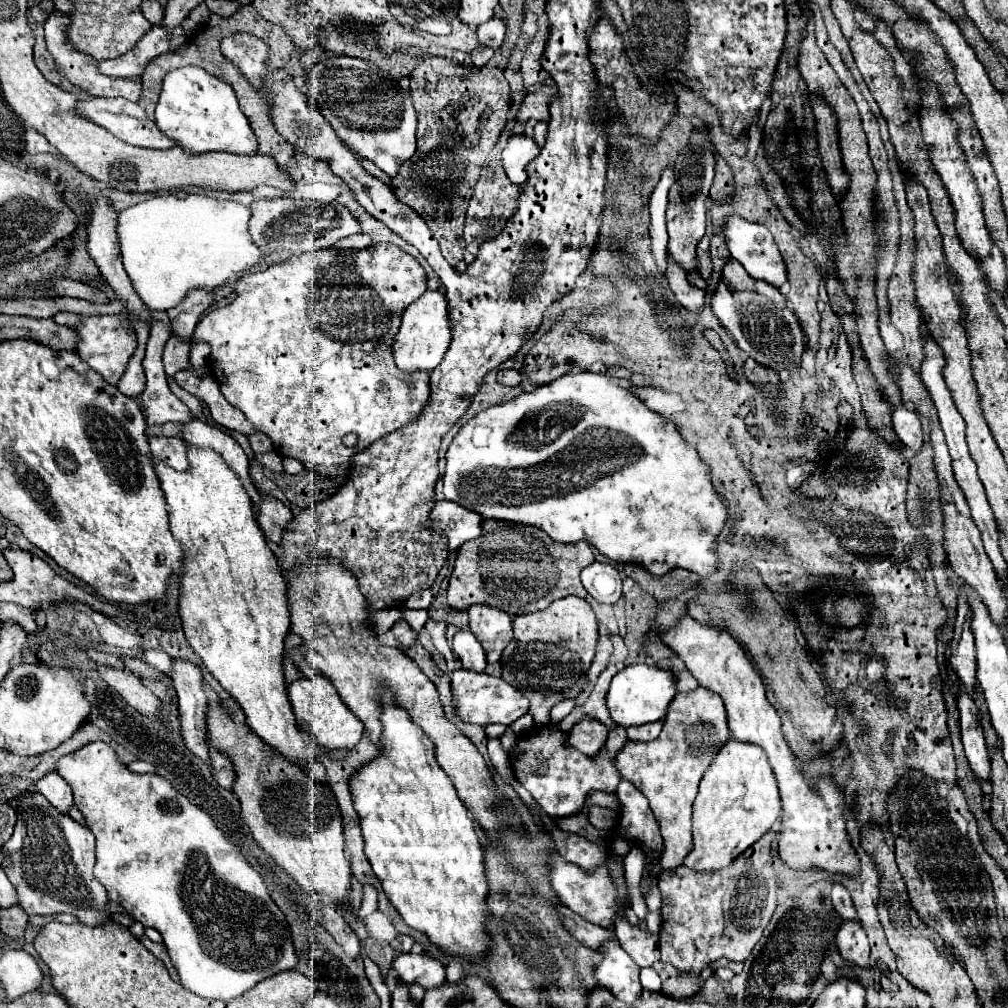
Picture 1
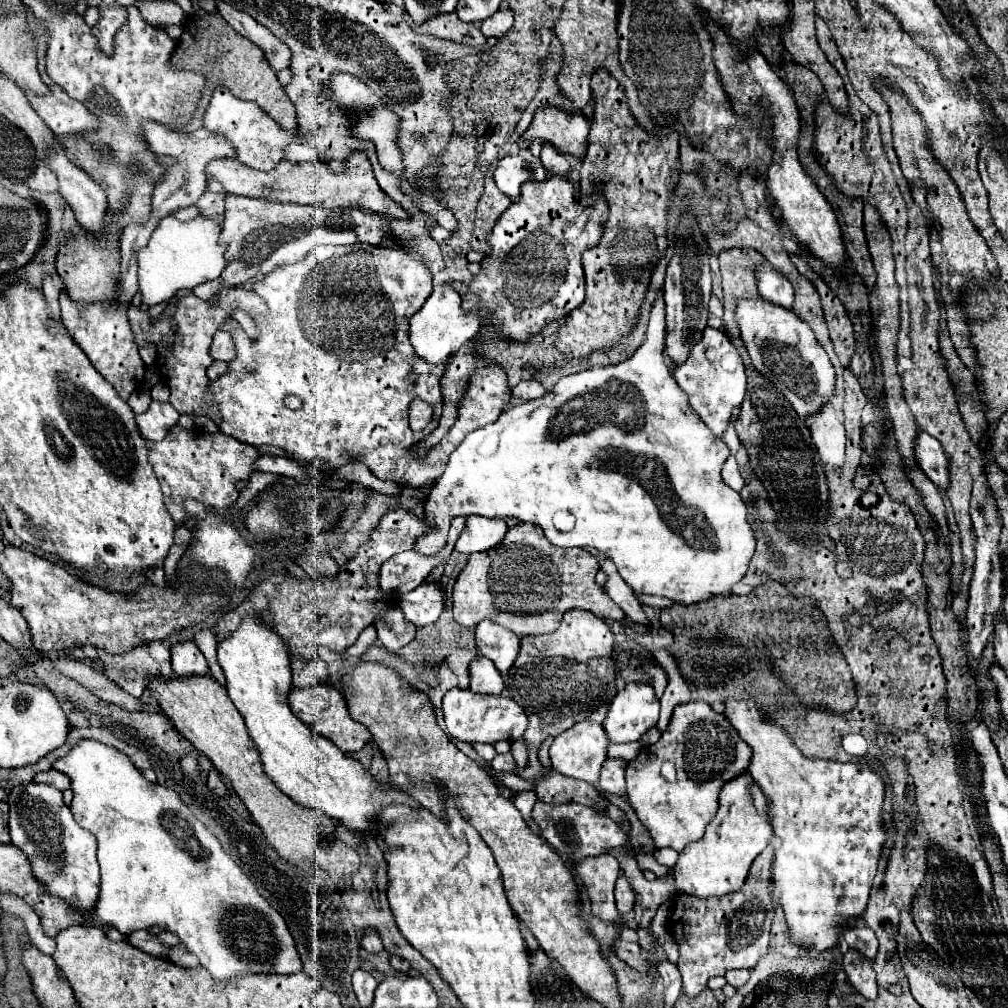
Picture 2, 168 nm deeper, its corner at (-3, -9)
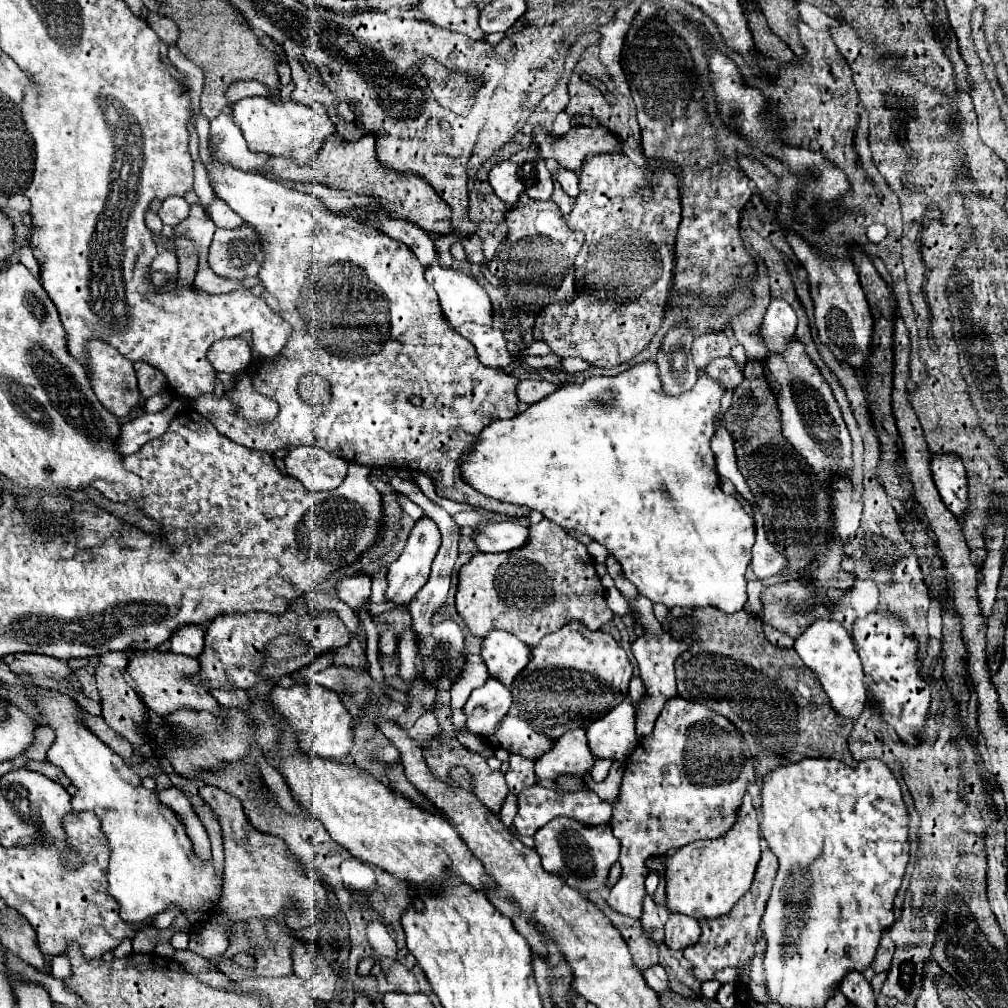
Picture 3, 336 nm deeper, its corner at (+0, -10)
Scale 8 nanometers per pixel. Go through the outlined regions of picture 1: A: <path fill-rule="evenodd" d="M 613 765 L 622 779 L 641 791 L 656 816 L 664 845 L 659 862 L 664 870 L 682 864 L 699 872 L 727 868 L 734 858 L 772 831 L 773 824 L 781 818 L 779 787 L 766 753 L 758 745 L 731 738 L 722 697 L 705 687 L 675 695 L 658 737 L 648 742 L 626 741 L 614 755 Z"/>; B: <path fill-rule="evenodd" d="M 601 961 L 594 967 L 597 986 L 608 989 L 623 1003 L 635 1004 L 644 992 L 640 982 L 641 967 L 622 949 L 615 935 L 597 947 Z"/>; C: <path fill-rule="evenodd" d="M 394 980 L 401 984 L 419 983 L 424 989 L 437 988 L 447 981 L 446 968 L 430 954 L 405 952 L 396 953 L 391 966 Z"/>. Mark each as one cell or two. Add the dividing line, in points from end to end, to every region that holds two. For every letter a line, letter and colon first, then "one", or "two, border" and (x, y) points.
A: two, border (730, 737), (715, 753), (699, 780), (692, 804), (692, 847), (683, 863)
B: one
C: one

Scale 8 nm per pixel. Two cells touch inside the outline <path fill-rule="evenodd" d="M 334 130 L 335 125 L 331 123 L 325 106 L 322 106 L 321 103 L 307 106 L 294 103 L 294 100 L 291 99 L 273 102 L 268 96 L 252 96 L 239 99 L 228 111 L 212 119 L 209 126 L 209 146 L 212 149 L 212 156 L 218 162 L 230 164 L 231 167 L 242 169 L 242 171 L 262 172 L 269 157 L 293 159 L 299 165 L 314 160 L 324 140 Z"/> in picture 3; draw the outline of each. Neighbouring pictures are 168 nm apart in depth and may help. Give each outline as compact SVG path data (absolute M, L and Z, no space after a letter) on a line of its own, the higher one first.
M252 96L239 99L228 109L234 124L242 131L248 148L254 153L269 157L293 159L299 165L314 160L324 140L335 130L325 106L321 103L309 106L294 100L273 102L268 96Z
M228 111L212 119L209 126L212 156L221 163L242 171L262 172L269 156L250 151L242 131L234 124Z

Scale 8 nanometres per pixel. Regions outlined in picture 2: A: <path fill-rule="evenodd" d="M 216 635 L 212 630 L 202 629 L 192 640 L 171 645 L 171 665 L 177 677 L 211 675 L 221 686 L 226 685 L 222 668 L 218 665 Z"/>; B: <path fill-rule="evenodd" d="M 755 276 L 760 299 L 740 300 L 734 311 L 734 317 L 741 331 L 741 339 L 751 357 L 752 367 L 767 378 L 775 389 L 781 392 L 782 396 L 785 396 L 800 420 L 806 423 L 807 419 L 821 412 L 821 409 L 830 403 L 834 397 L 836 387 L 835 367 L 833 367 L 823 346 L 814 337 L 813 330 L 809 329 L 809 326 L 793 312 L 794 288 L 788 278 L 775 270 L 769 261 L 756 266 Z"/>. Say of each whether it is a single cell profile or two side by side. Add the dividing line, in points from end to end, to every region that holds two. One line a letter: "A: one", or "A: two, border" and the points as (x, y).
A: two, border (192, 639), (206, 659), (208, 673)
B: two, border (760, 299), (762, 298), (775, 305), (791, 309)

